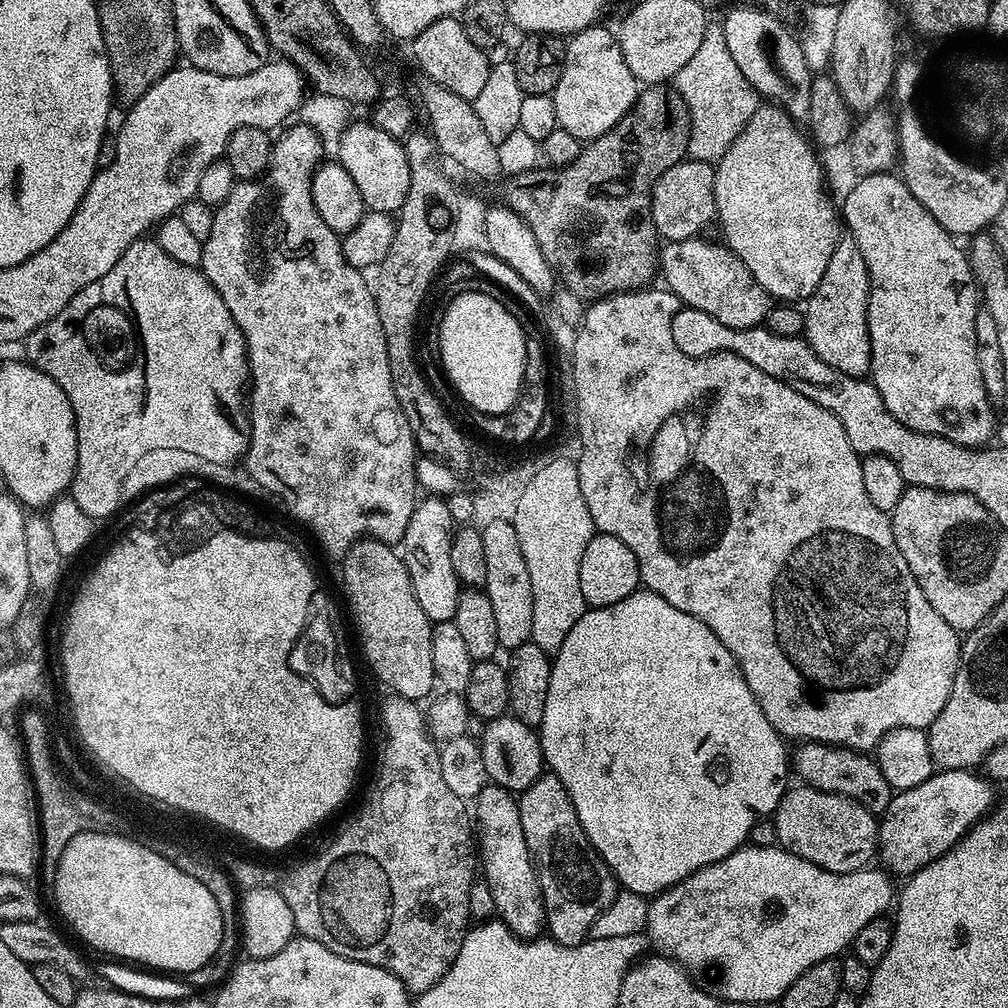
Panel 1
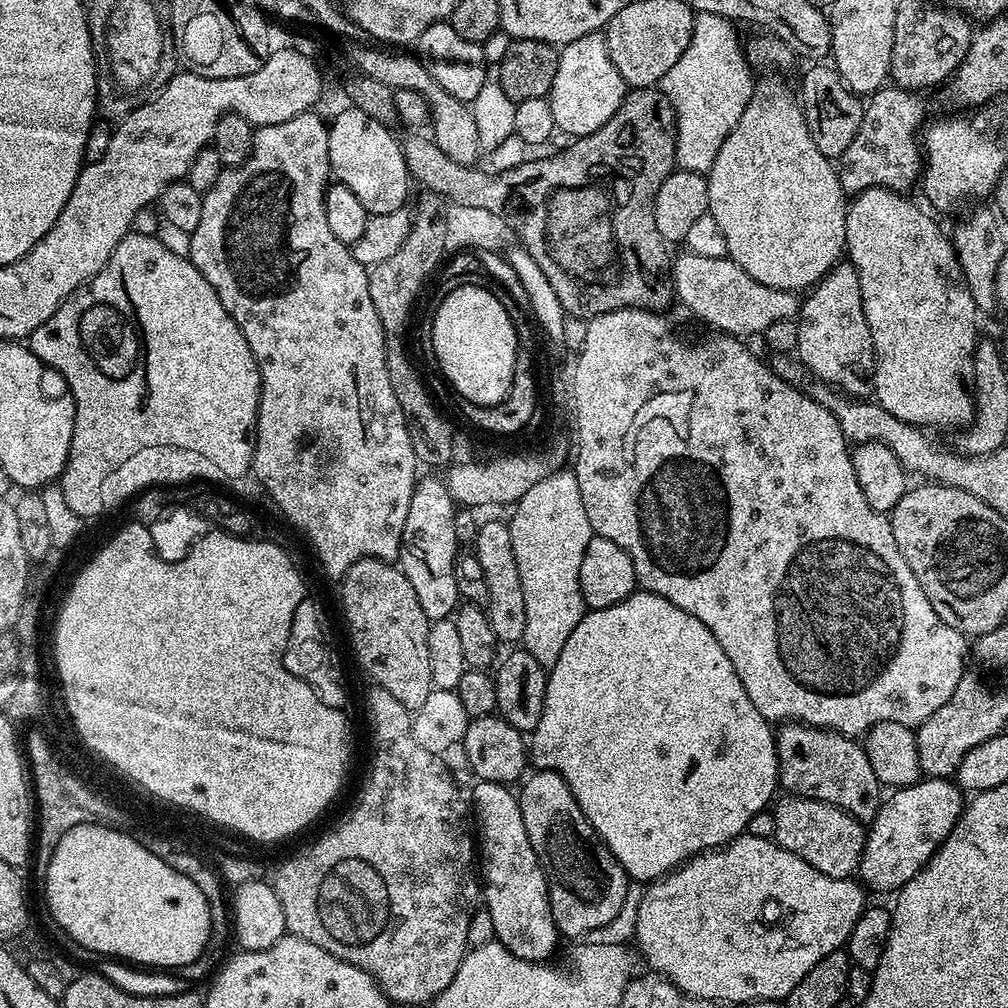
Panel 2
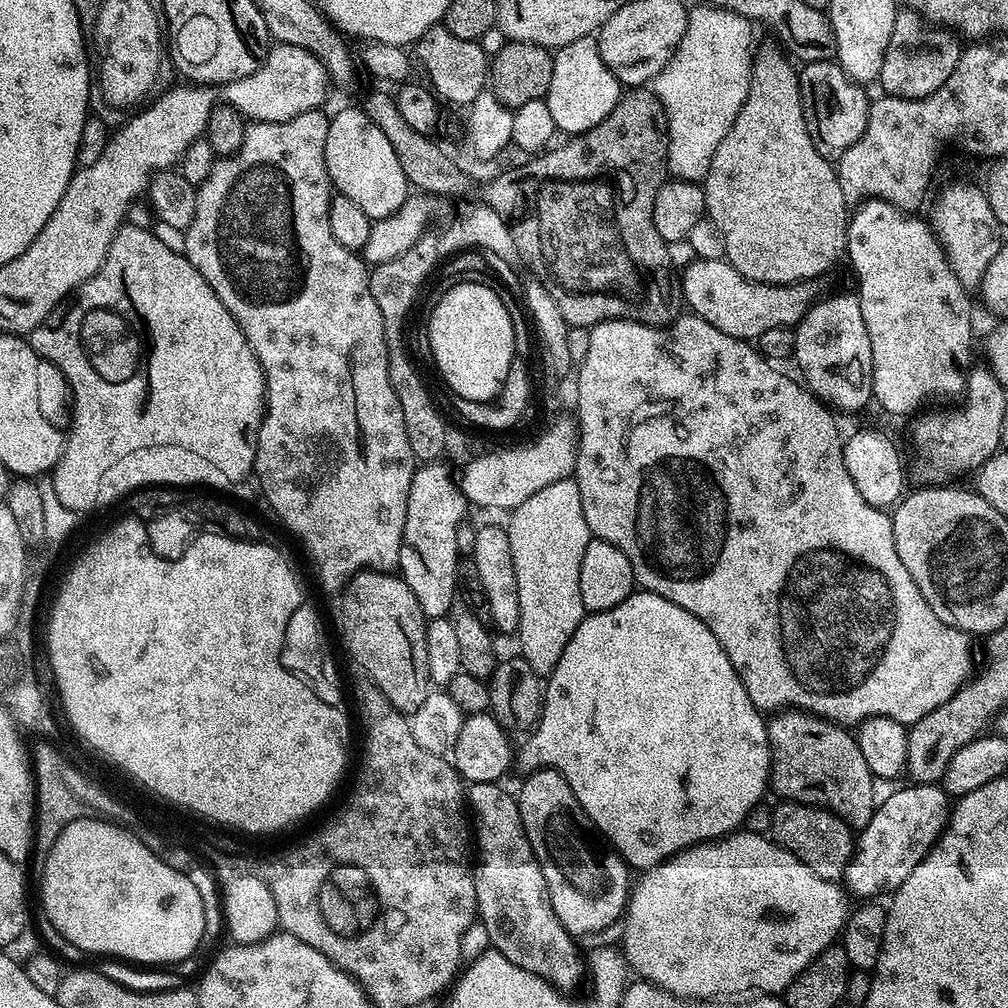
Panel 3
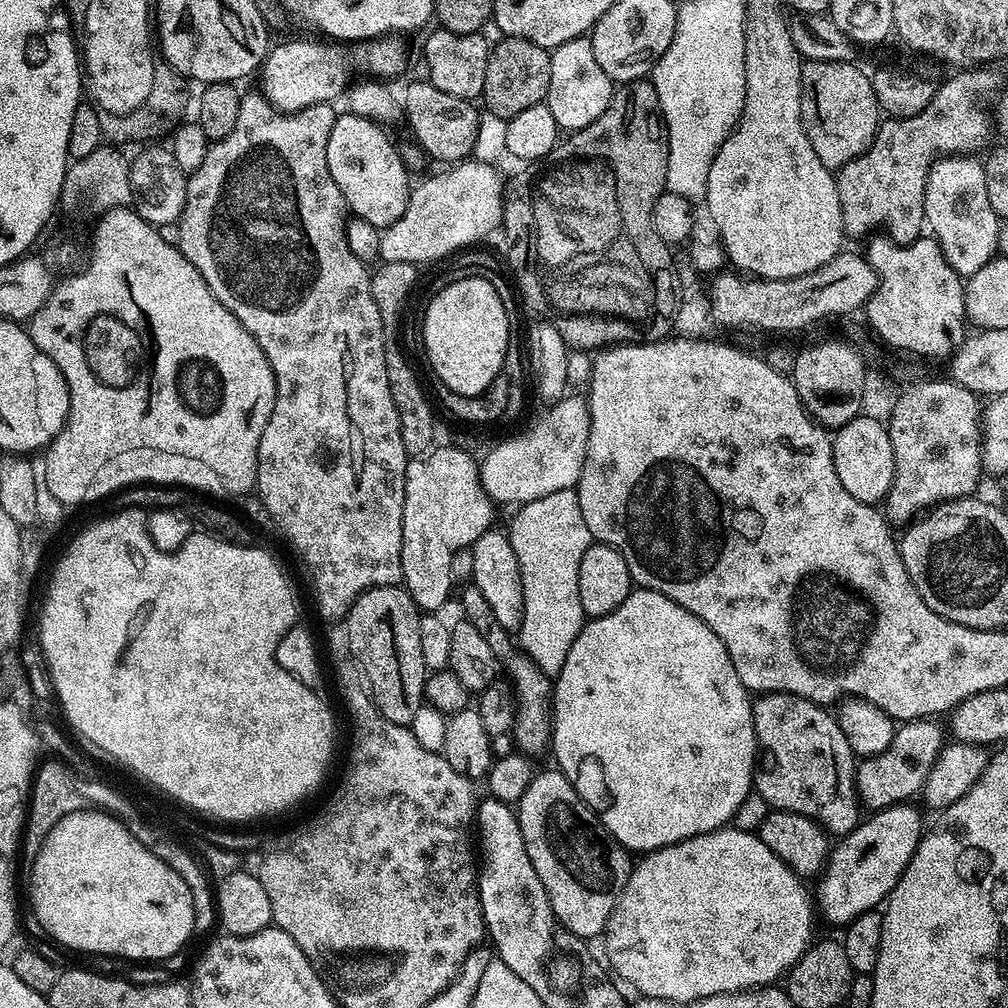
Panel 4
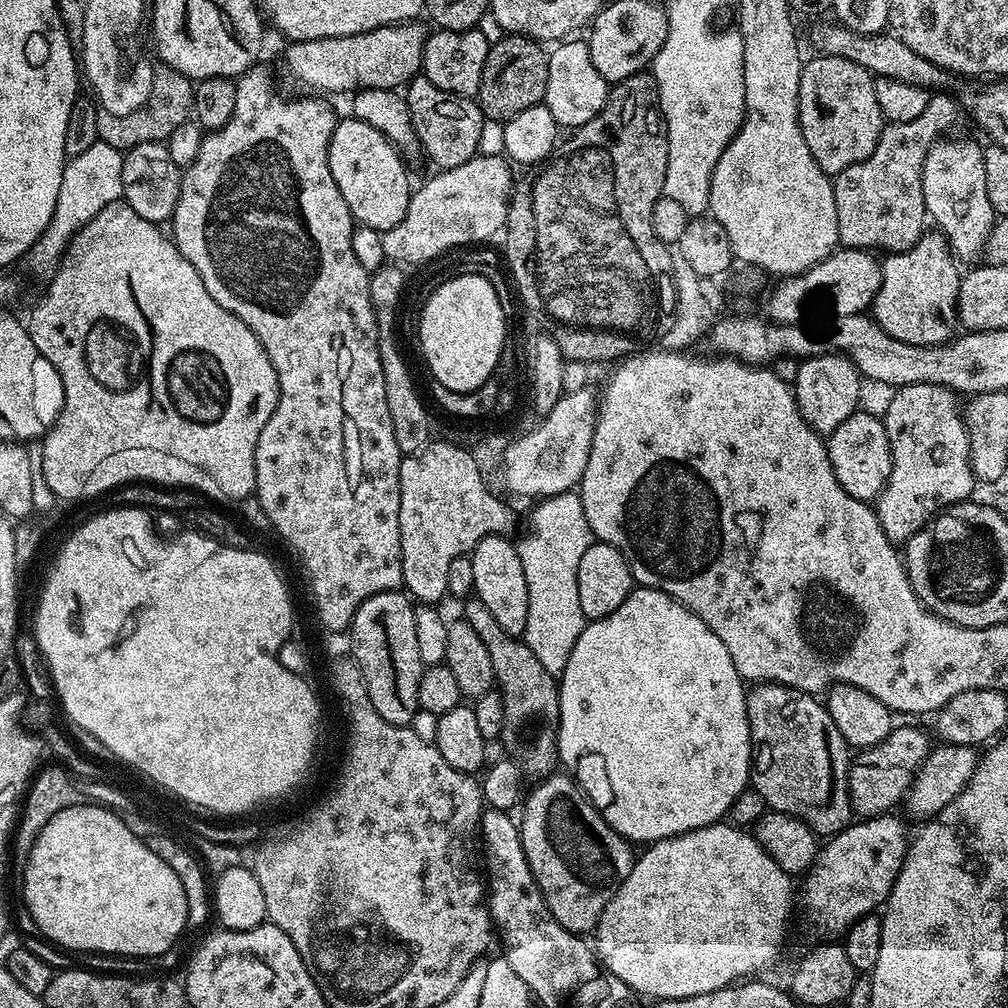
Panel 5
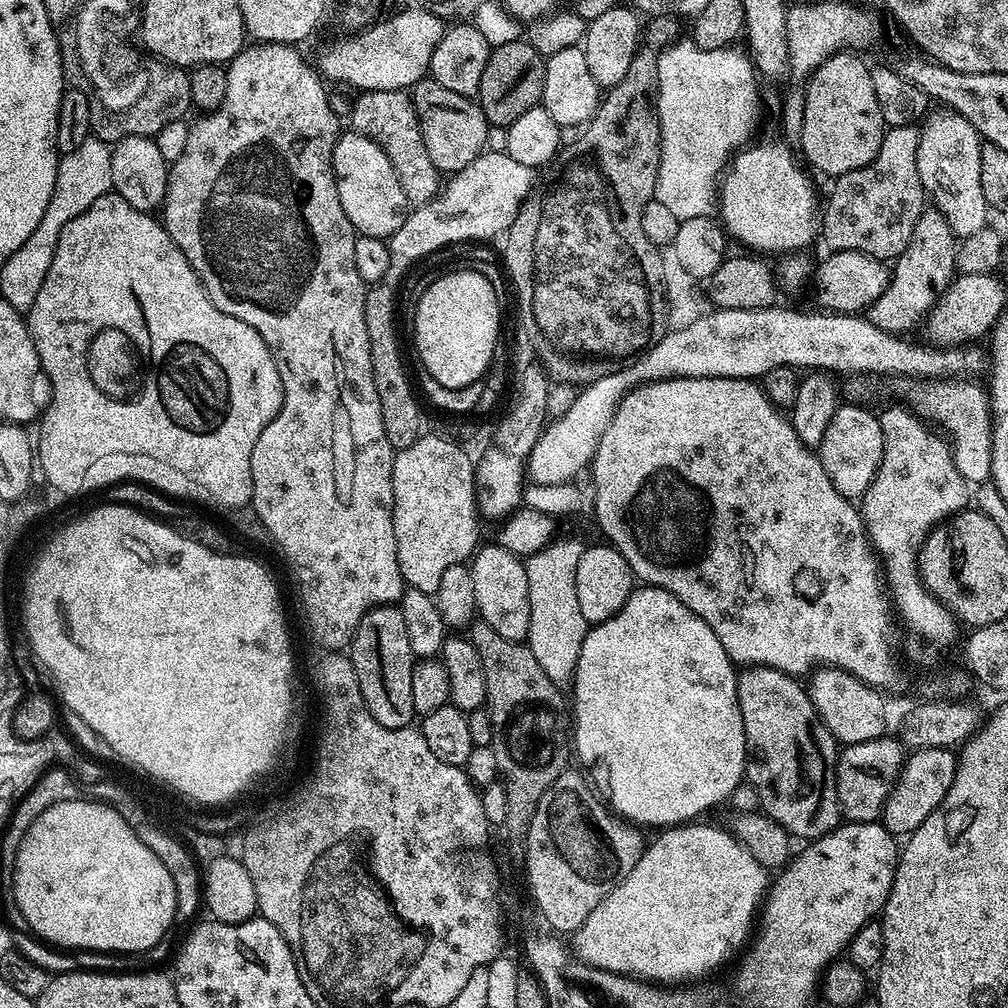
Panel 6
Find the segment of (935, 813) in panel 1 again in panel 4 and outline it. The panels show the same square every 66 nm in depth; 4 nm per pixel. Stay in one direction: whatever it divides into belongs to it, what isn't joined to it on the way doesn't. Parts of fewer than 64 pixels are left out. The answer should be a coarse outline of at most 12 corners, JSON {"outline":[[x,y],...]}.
{"outline":[[915,803],[831,851],[818,908],[846,926],[883,905],[926,831]]}

